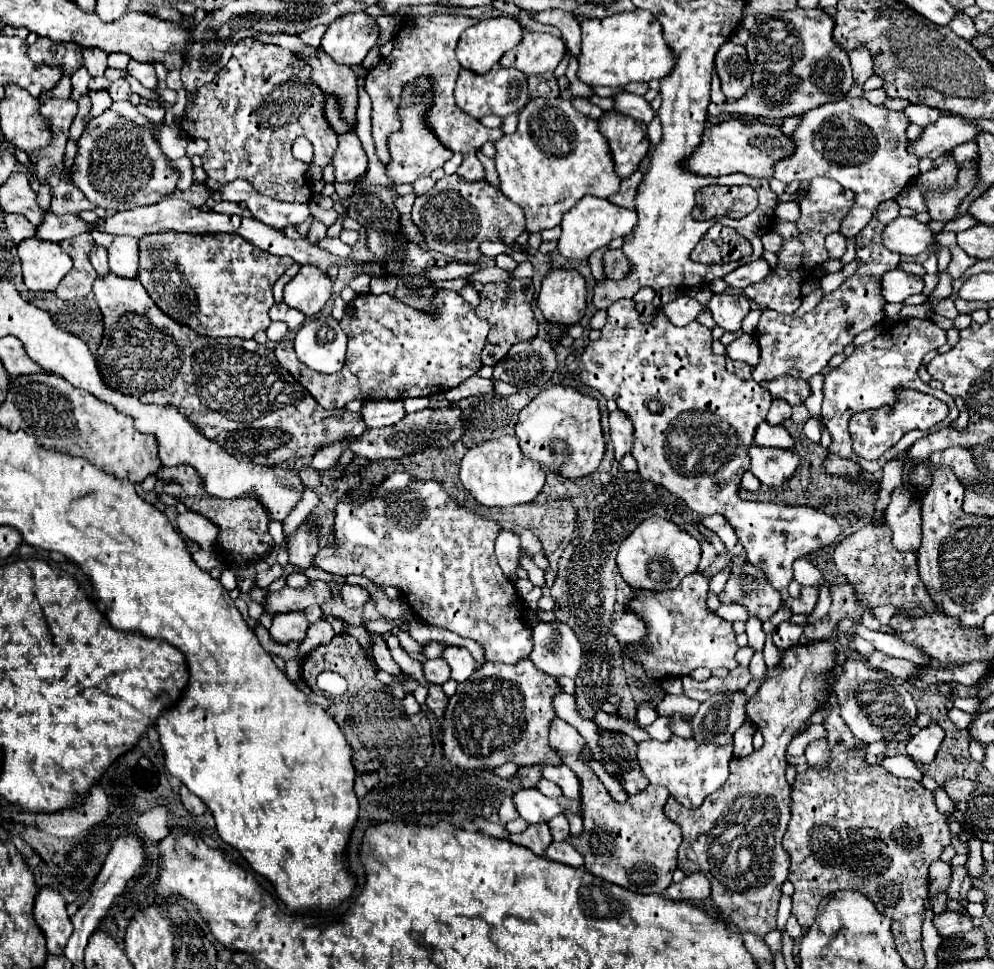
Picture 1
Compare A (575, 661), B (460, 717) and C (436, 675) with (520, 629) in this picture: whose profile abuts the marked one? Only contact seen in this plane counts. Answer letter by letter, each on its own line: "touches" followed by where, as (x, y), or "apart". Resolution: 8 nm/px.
A: touches (532, 641)
B: touches (507, 663)
C: apart

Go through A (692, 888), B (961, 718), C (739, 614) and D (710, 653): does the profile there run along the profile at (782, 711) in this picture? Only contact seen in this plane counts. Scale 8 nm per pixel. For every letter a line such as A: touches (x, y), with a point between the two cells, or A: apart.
A: touches (706, 877)
B: apart
C: apart
D: apart

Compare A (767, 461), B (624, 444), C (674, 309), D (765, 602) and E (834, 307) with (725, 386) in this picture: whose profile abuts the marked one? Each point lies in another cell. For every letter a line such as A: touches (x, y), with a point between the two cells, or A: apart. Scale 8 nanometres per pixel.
A: touches (748, 456)
B: touches (632, 425)
C: touches (672, 322)
D: touches (765, 575)
E: touches (754, 378)

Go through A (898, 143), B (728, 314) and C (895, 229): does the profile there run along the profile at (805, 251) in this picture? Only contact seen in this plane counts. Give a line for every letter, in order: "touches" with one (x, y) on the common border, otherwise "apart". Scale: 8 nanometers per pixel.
A: touches (841, 186)
B: touches (746, 296)
C: apart

